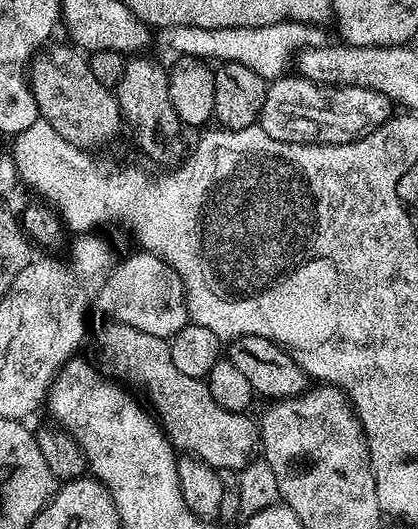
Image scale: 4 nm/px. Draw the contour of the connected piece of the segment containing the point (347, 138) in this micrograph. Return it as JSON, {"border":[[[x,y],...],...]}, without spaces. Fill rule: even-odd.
{"border":[[[279,75],[267,86],[258,128],[290,145],[344,145],[369,135],[393,116],[393,102],[372,89],[356,85],[324,85],[305,76]]]}

